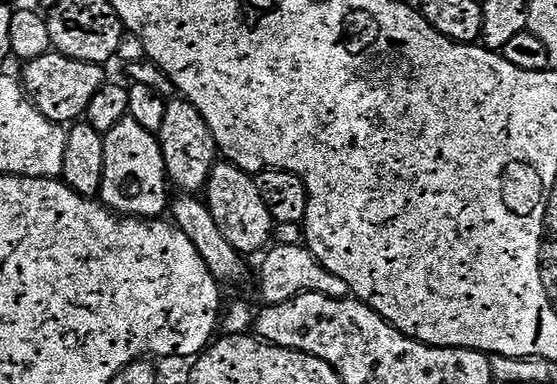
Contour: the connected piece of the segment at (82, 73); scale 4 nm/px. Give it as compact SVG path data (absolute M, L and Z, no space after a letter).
M49 51L40 58L27 62L23 68L24 92L34 103L34 107L38 107L38 111L42 111L46 119L63 126L81 120L87 114L90 99L94 99L94 95L98 95L98 91L106 83L105 66L82 63L55 51Z

